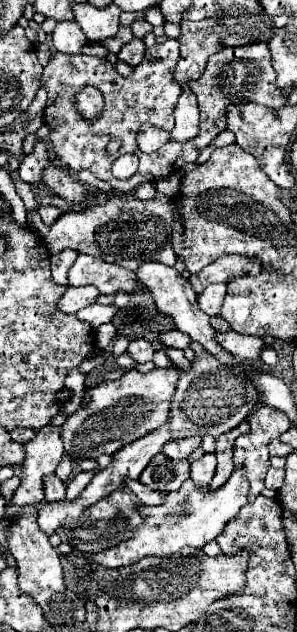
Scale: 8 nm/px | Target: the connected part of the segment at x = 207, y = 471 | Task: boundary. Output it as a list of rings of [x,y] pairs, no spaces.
[[[205,454],[203,458],[191,462],[191,480],[195,484],[209,484],[211,478],[213,478],[213,472],[215,472],[215,456],[213,454]]]

